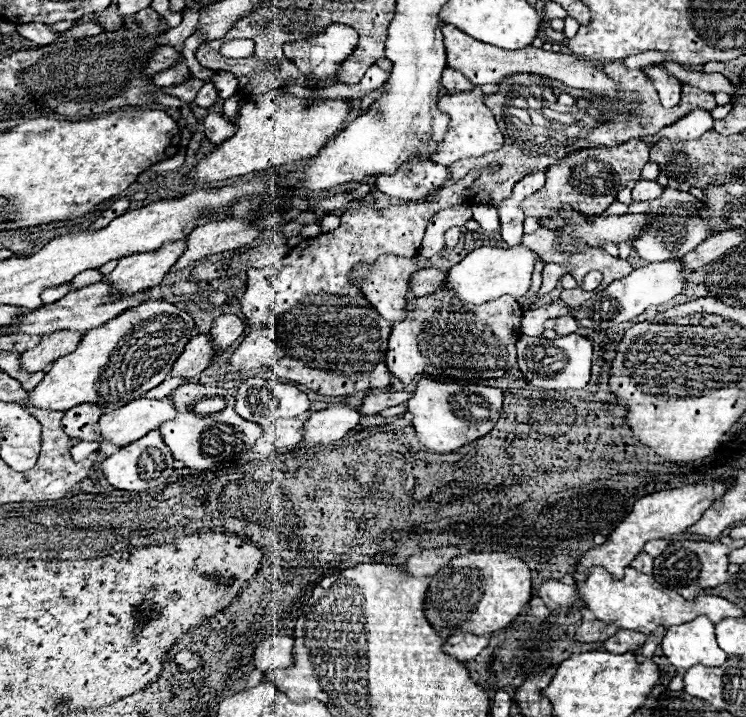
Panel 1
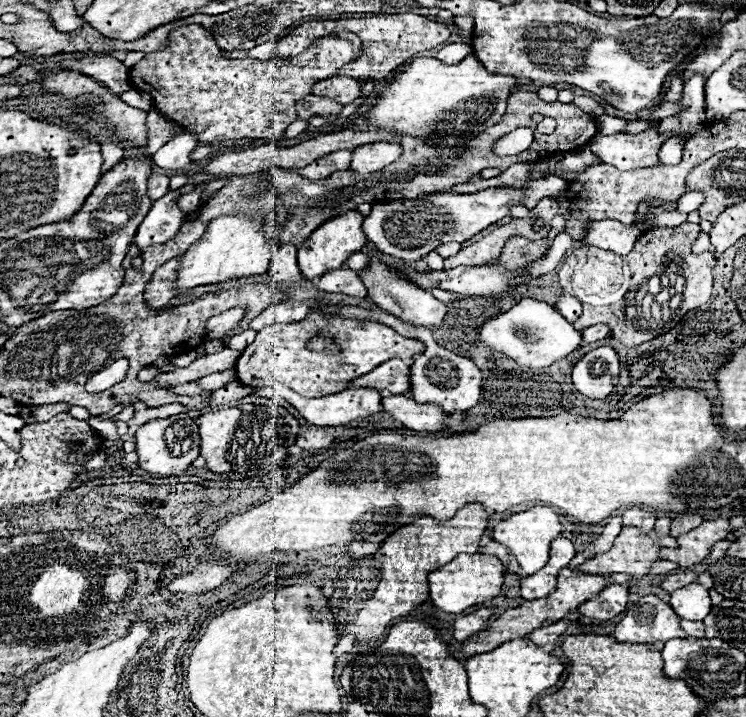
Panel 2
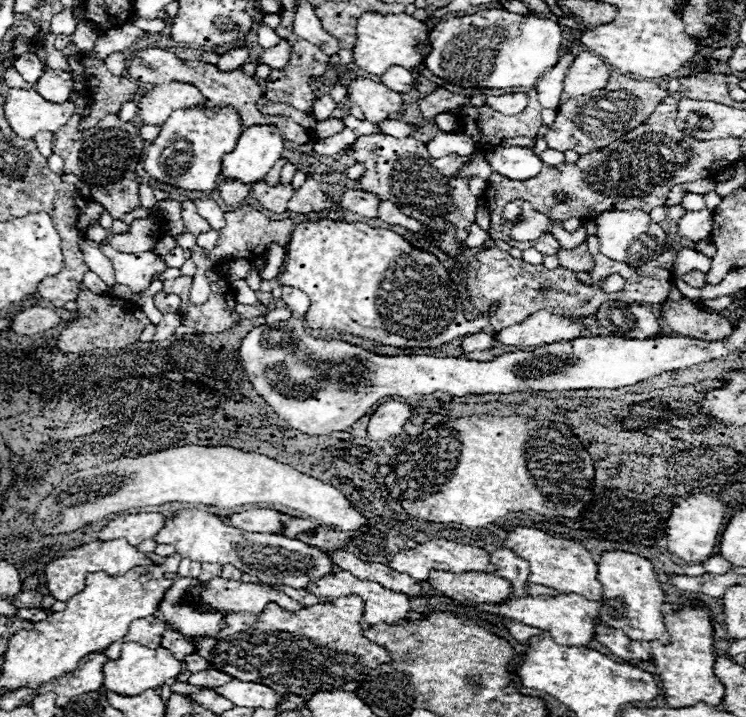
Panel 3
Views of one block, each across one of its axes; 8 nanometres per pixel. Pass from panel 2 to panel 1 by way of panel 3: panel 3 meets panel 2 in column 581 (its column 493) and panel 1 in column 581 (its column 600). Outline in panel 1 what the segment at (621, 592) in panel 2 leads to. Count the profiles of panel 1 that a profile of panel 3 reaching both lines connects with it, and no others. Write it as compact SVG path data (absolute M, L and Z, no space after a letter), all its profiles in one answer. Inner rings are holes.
M546 580L542 582L542 586L538 588L538 596L544 600L544 604L548 608L570 608L570 606L584 606L584 602L580 602L576 596L576 588L570 584L562 584L560 580Z

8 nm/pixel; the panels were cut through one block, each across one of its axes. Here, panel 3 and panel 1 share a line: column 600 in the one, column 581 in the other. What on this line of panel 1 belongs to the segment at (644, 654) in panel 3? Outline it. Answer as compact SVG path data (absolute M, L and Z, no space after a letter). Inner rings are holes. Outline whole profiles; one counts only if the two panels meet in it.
M588 620L582 622L574 634L576 642L582 644L590 644L590 642L604 642L608 640L612 634L616 634L616 626L600 622L600 620Z

